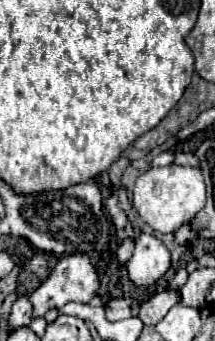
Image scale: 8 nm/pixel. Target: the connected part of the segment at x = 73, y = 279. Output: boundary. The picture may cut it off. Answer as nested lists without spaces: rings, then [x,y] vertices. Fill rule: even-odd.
[[[71,254],[63,256],[49,272],[49,278],[31,294],[33,302],[33,314],[43,316],[49,308],[61,308],[67,302],[91,302],[93,296],[97,296],[97,290],[101,286],[103,272],[97,268],[97,260],[91,254]]]

